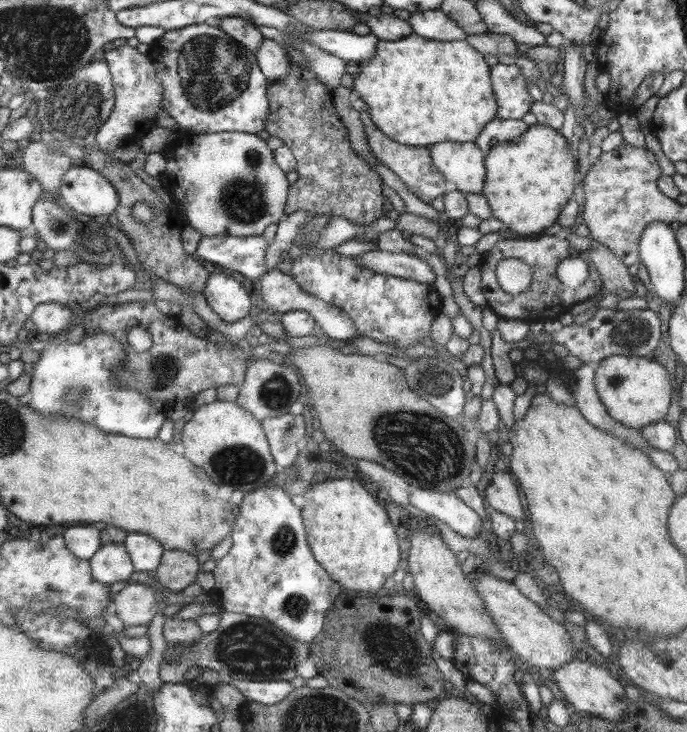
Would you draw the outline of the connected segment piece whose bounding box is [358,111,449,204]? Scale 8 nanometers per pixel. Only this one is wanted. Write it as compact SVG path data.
M360 111L359 118L363 125L364 137L368 144L368 149L371 154L376 158L376 162L387 166L401 182L405 185L405 188L415 194L421 202L429 204L433 198L441 196L449 188L449 185L443 175L432 165L430 157L429 147L422 147L419 145L404 145L390 138L387 138L372 122L369 118L369 113Z

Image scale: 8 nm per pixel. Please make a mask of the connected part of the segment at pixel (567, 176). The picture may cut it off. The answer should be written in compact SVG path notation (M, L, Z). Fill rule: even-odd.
M535 123L529 125L519 136L489 148L486 156L486 178L480 193L487 199L490 216L500 220L503 228L517 234L539 233L556 222L559 210L572 198L573 176L575 160L559 130Z

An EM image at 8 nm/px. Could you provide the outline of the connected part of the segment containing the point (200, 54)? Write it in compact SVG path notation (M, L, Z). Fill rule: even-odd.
M212 23L190 24L180 29L165 31L149 44L147 56L156 77L163 87L162 109L173 118L175 132L185 133L186 128L199 133L245 132L256 134L262 130L268 113L266 90L268 80L261 74L254 53L227 36Z

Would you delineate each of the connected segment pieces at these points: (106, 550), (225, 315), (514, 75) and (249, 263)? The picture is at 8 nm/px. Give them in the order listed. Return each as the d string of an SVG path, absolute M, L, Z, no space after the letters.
M115 543L100 545L89 561L91 576L107 586L127 580L129 574L133 572L130 555L123 545Z
M215 272L207 278L207 283L205 283L202 293L207 305L216 316L226 324L247 318L247 314L249 314L249 310L251 310L251 302L249 302L247 292L245 292L235 280L231 278L219 278L219 276L223 275Z
M490 61L490 83L498 105L496 118L519 120L529 112L533 100L527 92L525 78L515 64Z
M206 236L200 237L195 254L216 268L241 273L251 282L266 273L263 257L270 243L259 236Z

